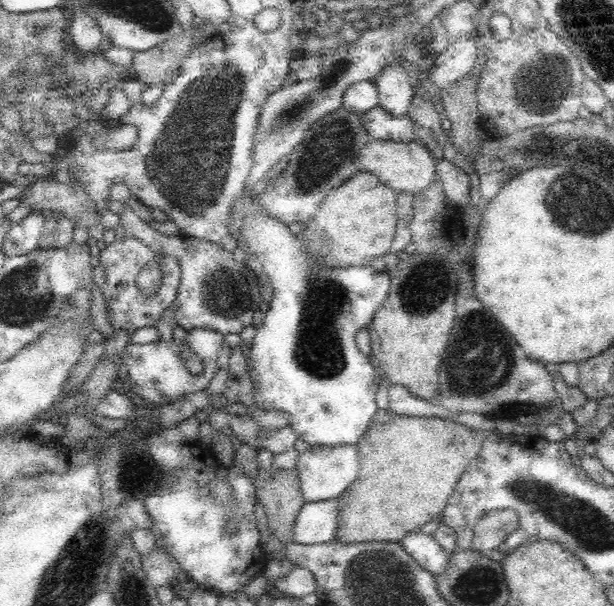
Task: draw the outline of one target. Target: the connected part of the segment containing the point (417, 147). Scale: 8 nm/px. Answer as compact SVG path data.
M370 139L355 159L357 171L373 173L380 183L396 193L419 194L436 177L437 159L416 139L409 142L382 141Z

